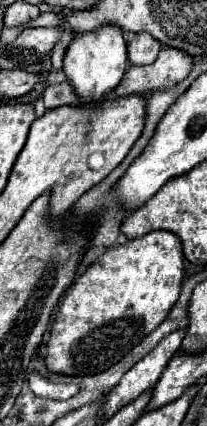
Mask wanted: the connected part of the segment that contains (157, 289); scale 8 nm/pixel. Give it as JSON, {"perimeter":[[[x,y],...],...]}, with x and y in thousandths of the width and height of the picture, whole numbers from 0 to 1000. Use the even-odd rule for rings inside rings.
{"perimeter":[[[783,540],[715,545],[705,554],[618,563],[609,573],[531,577],[309,685],[242,765],[242,789],[222,798],[222,836],[213,836],[222,864],[261,878],[425,883],[551,859],[792,751],[792,742],[821,732],[821,718],[841,718],[860,704],[860,676],[879,657],[889,657],[879,573],[860,554],[821,545]]]}

